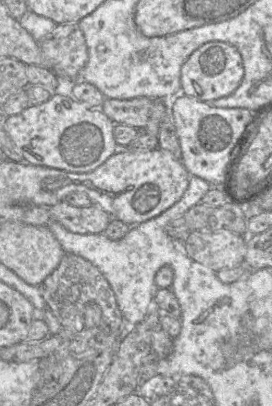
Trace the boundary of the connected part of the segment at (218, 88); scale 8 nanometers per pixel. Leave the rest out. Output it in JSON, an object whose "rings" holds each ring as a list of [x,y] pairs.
{"rings":[[[211,41],[196,49],[181,67],[181,93],[203,102],[229,96],[241,84],[244,66],[241,54],[226,42]]]}

